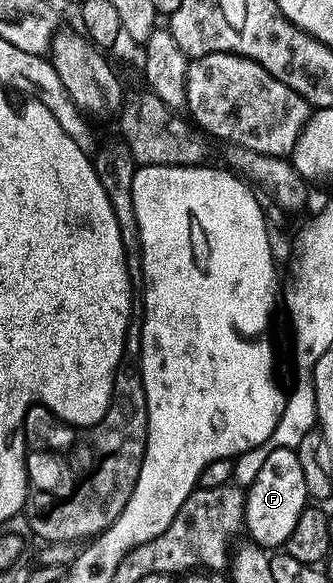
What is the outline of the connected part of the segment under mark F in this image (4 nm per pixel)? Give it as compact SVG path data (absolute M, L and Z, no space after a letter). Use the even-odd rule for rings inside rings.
M291 448L273 451L263 462L259 474L255 474L255 482L248 484L245 492L243 528L246 533L249 531L248 539L266 550L280 549L287 538L291 538L291 530L295 530L299 514L303 514L309 503L307 482L303 482L303 466L296 451Z

